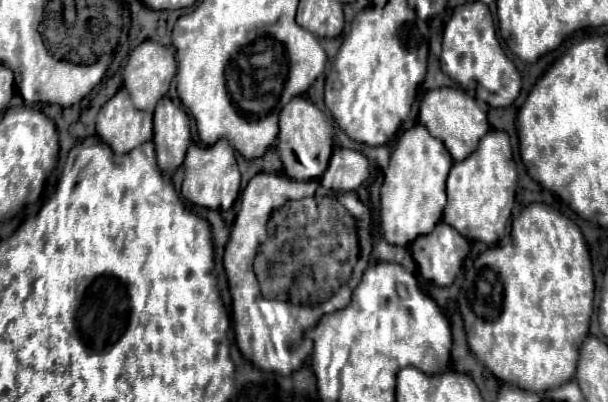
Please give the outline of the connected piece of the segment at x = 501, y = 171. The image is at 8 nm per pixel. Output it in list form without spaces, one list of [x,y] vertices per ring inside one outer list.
[[[490,130],[474,154],[462,162],[454,162],[446,180],[446,190],[448,204],[444,208],[442,222],[454,226],[468,240],[482,240],[486,244],[500,242],[506,222],[510,220],[516,194],[516,164],[512,160],[508,134],[502,130]]]

